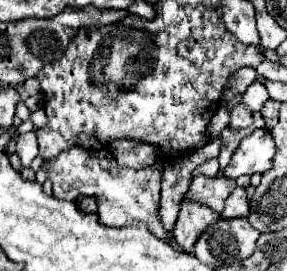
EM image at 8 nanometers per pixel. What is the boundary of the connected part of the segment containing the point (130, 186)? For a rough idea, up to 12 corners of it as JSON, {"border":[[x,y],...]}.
{"border":[[83,147],[43,161],[53,195],[95,195],[99,219],[159,221],[163,165],[127,169]]}

